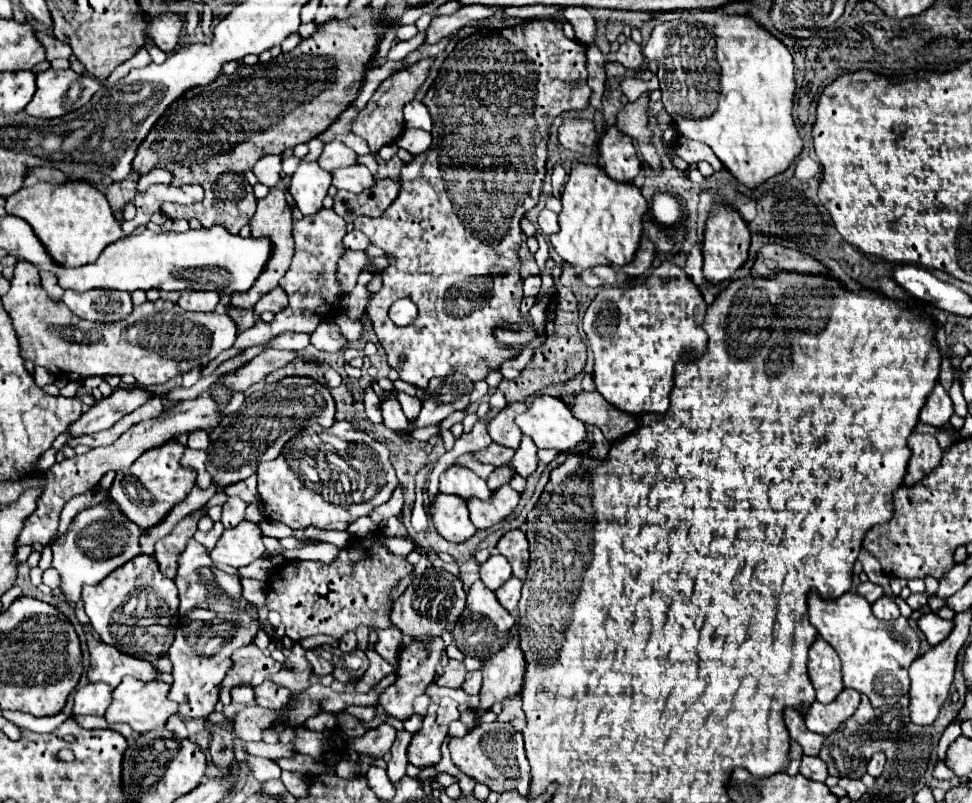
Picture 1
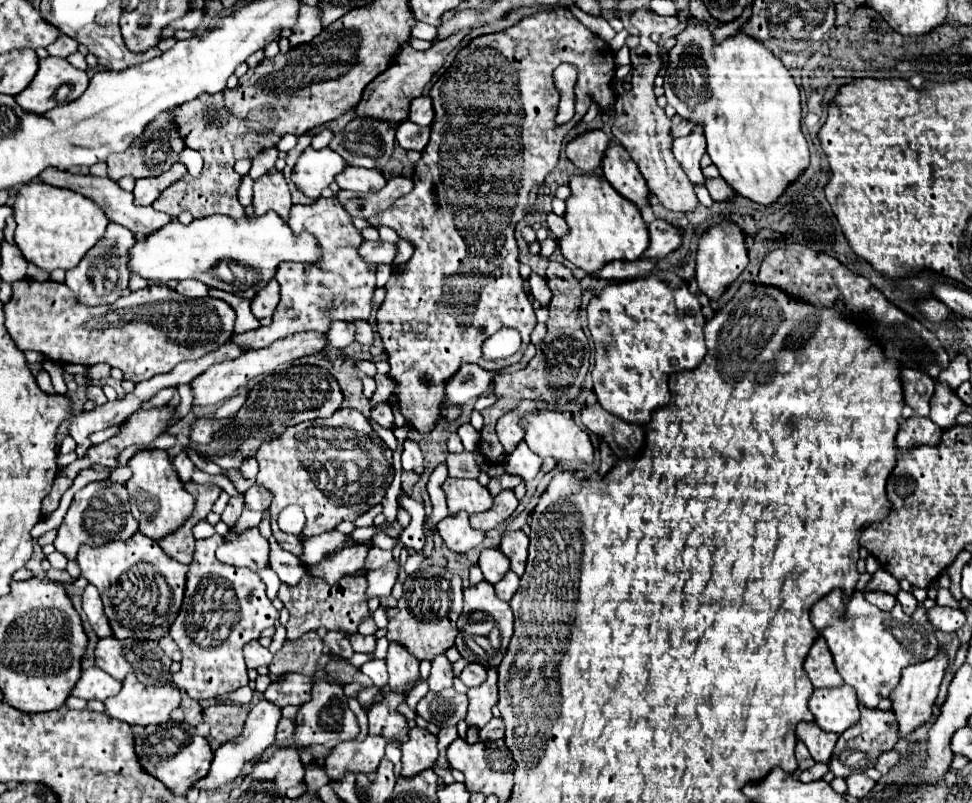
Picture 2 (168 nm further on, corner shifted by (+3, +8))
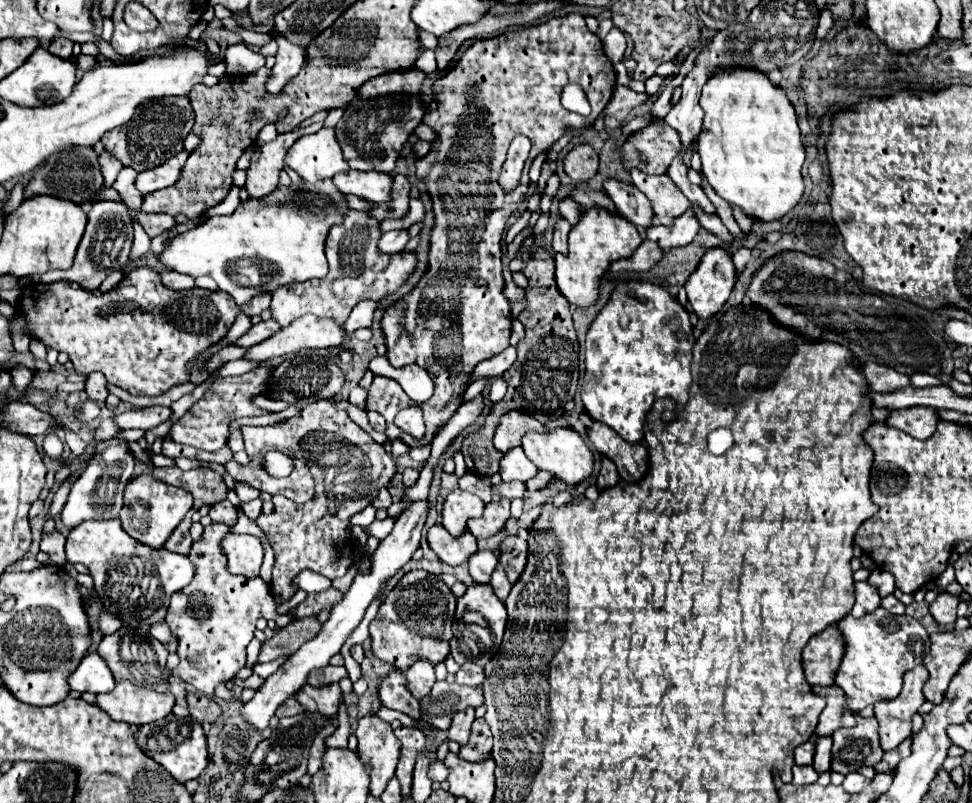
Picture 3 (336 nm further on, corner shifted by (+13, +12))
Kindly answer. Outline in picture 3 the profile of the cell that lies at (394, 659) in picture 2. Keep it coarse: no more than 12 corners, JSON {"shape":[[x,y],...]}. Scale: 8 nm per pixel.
{"shape":[[392,670],[380,686],[386,708],[420,720],[420,704],[402,672]]}

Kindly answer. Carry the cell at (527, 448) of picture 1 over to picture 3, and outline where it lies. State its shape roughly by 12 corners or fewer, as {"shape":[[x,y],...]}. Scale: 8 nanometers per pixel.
{"shape":[[522,448],[510,450],[500,460],[504,482],[526,482],[538,468]]}

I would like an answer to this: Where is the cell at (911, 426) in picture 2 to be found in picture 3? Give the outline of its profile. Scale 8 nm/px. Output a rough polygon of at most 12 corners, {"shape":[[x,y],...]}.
{"shape":[[934,408],[892,410],[888,424],[918,440],[936,432]]}

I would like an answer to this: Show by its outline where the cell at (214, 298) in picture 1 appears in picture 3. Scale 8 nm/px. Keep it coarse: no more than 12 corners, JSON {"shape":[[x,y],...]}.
{"shape":[[162,272],[162,284],[170,290],[190,290],[192,276]]}

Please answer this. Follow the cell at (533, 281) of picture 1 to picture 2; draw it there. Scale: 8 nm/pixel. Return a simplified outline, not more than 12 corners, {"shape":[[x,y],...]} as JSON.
{"shape":[[531,273],[529,286],[534,298],[548,306],[552,292],[545,278]]}

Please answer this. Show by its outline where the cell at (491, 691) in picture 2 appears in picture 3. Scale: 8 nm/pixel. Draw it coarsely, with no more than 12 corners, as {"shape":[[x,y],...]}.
{"shape":[[474,708],[456,712],[448,740],[464,746],[474,722]]}

